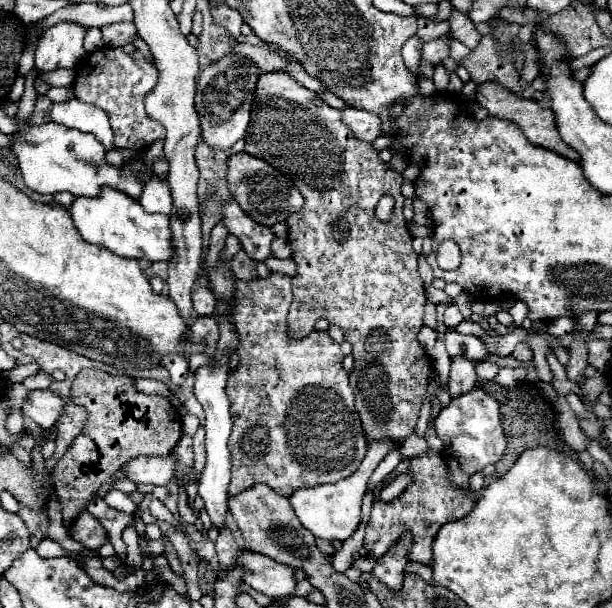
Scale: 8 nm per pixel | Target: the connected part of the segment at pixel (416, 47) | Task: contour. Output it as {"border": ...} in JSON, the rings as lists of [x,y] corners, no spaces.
{"border":[[[413,36],[413,38],[409,38],[407,42],[405,42],[405,46],[403,46],[403,62],[405,62],[405,66],[407,66],[407,70],[417,78],[417,74],[419,74],[419,54],[421,54],[421,40],[417,38],[417,36]]]}

